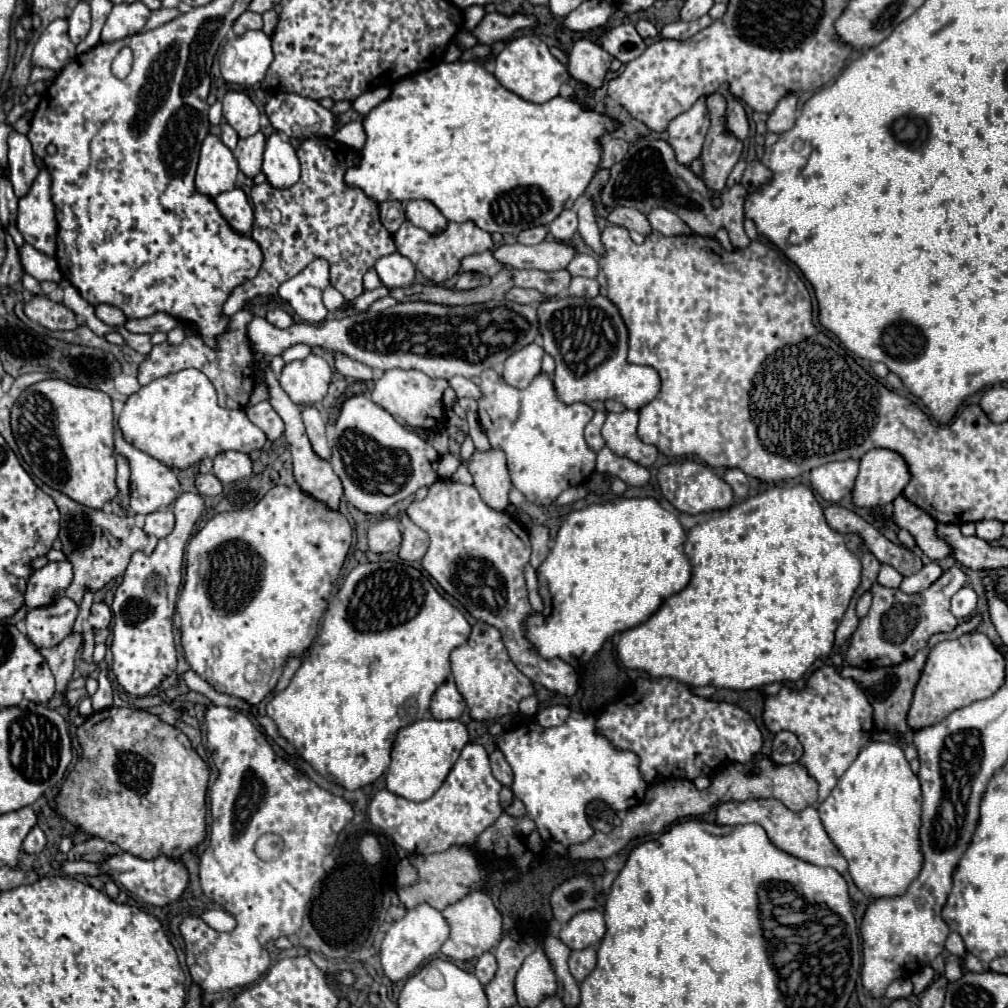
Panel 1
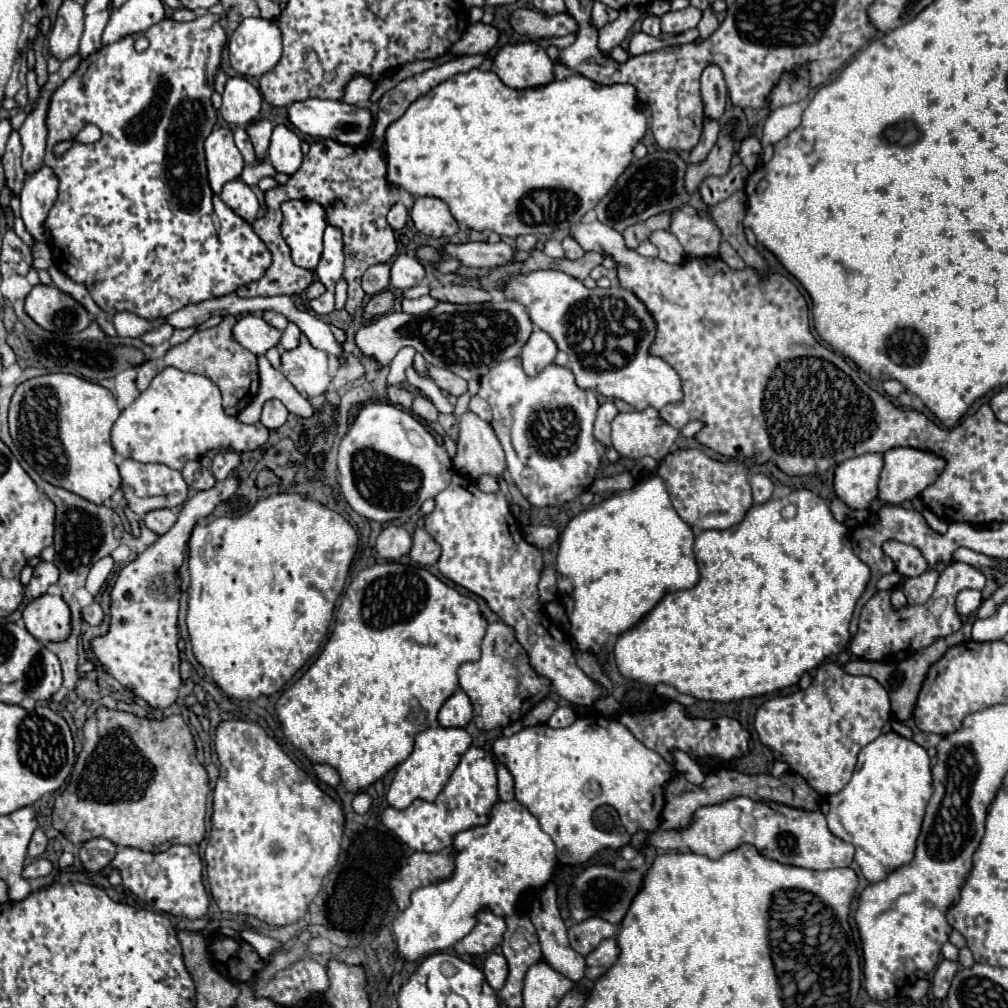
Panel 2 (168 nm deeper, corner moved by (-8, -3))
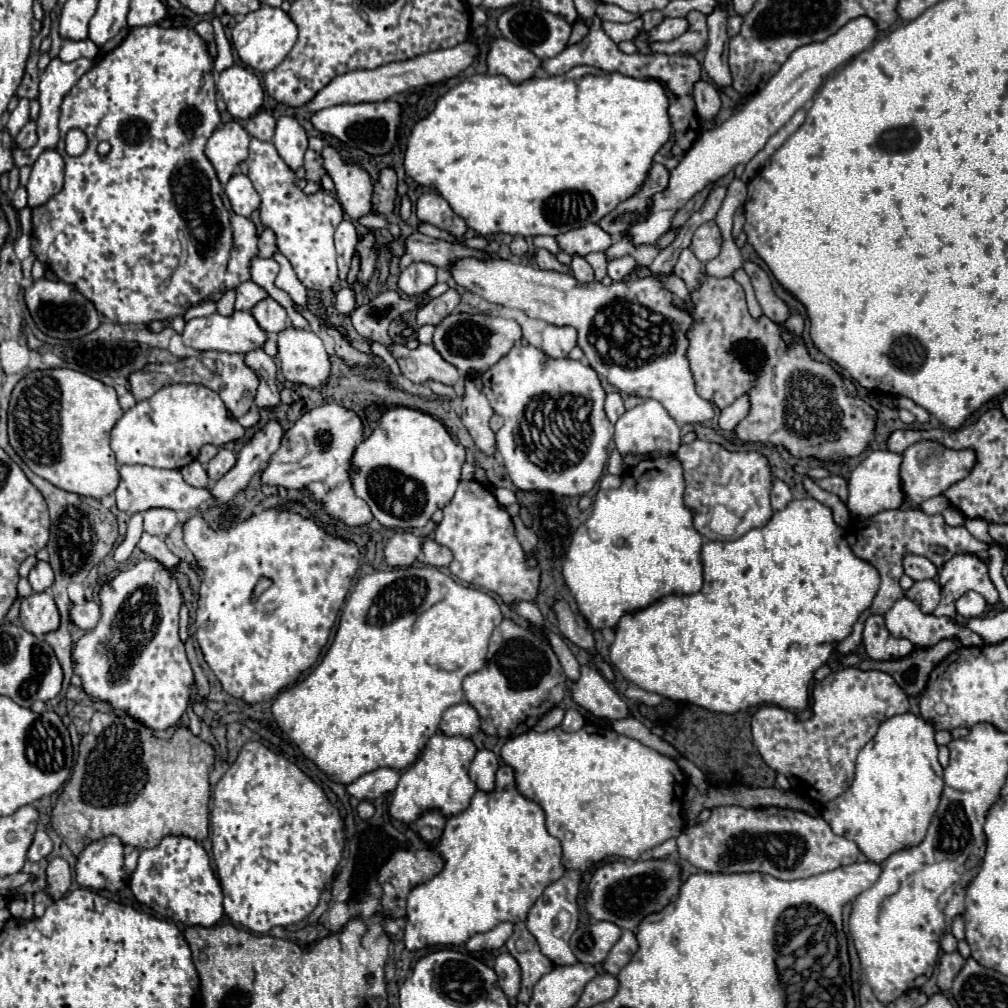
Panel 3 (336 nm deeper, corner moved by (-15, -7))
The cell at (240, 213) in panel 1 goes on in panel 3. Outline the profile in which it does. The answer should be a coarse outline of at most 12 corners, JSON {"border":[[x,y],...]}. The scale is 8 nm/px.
{"border":[[236,172],[224,192],[232,210],[250,216],[260,196],[248,176]]}

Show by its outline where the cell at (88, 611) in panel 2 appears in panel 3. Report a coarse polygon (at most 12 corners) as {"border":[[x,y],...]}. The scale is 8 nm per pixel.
{"border":[[94,600],[70,608],[72,622],[92,630],[100,620],[100,606]]}

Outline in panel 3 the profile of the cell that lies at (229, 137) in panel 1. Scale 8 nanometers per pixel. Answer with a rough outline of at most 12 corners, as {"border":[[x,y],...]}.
{"border":[[250,140],[260,218],[308,290],[338,280],[326,190],[304,194],[272,142]]}

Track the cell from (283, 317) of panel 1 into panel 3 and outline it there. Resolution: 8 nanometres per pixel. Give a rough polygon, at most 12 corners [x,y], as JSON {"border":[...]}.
{"border":[[272,298],[252,308],[256,322],[270,334],[288,328],[286,310]]}

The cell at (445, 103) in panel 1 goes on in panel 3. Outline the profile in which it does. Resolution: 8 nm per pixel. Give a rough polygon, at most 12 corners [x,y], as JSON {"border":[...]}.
{"border":[[474,74],[406,176],[480,236],[596,224],[670,138],[658,80]]}

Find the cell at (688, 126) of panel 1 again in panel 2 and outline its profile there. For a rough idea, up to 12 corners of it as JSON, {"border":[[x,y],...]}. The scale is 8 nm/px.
{"border":[[717,64],[701,74],[705,116],[721,118],[727,86]]}

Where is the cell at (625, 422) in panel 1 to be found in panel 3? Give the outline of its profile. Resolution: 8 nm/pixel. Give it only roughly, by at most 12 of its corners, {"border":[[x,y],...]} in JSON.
{"border":[[658,400],[618,418],[620,454],[672,456],[680,426]]}

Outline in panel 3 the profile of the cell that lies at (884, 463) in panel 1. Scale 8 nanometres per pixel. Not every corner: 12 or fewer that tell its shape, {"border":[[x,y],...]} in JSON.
{"border":[[916,442],[900,482],[912,506],[968,476],[972,450]]}

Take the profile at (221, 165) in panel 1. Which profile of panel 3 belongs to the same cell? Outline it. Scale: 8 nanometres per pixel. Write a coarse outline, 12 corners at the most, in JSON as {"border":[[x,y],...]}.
{"border":[[236,120],[222,124],[206,156],[226,184],[248,158],[248,132]]}

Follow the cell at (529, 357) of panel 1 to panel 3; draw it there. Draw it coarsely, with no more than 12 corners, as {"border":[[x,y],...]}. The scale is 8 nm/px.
{"border":[[546,326],[542,352],[566,358],[576,346],[570,326]]}

